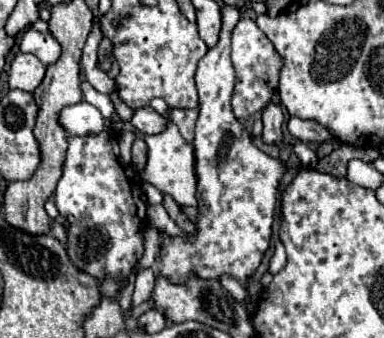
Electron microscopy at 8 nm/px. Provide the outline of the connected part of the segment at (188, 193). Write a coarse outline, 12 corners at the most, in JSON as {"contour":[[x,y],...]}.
{"contour":[[173,123],[145,137],[141,173],[181,207],[197,207],[195,149]]}

